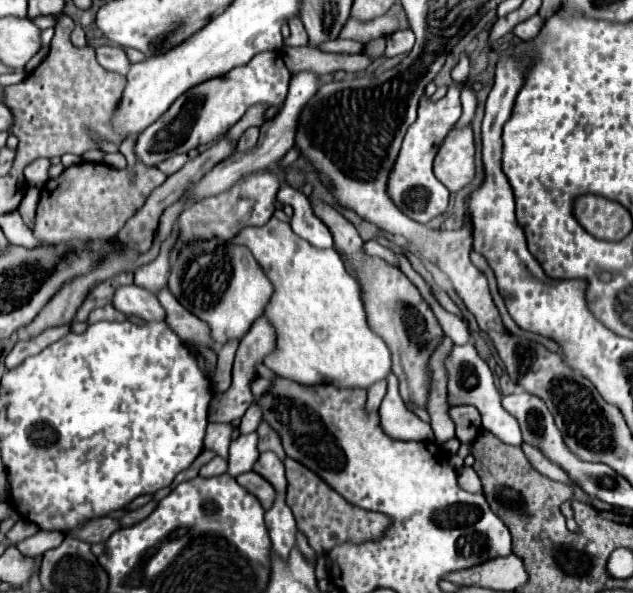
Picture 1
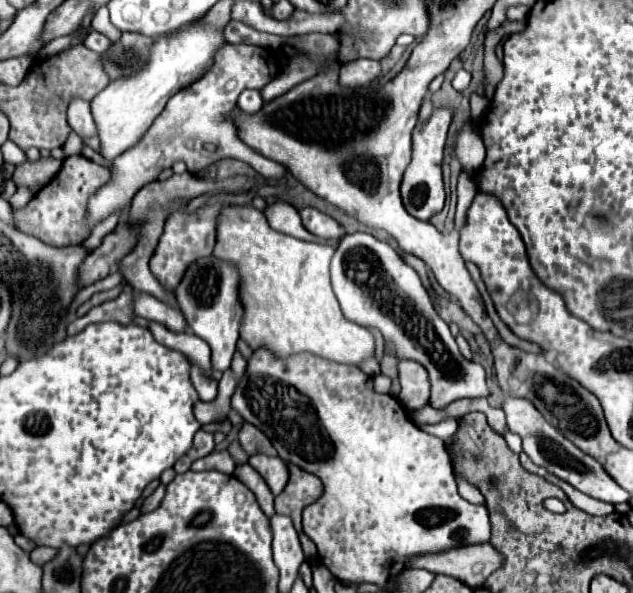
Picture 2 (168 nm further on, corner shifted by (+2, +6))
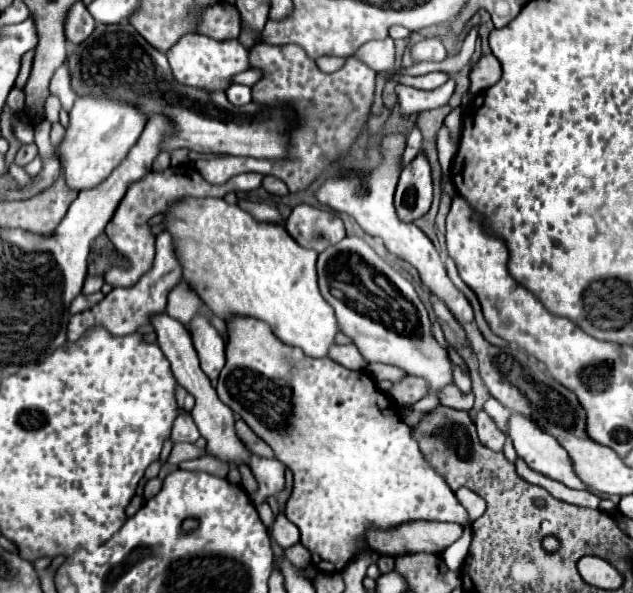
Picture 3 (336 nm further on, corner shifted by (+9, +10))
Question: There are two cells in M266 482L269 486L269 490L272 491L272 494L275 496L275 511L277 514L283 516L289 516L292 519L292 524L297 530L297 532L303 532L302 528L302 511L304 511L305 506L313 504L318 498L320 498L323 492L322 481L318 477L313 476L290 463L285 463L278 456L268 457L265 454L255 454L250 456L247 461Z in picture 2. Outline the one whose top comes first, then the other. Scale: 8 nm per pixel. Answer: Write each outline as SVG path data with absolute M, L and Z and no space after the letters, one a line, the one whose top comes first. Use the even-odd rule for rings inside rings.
M260 453L250 456L247 463L264 478L269 490L275 497L282 493L290 477L285 461L278 456L268 457Z
M287 463L289 480L281 494L275 497L275 511L277 514L289 516L297 532L303 532L302 511L305 506L313 504L323 492L322 481L295 466Z

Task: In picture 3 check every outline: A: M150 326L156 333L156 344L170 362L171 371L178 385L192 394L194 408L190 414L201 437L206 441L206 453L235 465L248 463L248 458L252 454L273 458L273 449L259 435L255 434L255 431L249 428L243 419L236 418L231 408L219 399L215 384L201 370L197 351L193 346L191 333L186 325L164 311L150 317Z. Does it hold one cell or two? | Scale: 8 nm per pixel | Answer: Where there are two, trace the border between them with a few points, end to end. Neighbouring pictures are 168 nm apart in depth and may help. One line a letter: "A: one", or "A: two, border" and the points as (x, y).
A: two, border (236, 418), (233, 425), (234, 432), (251, 454)

